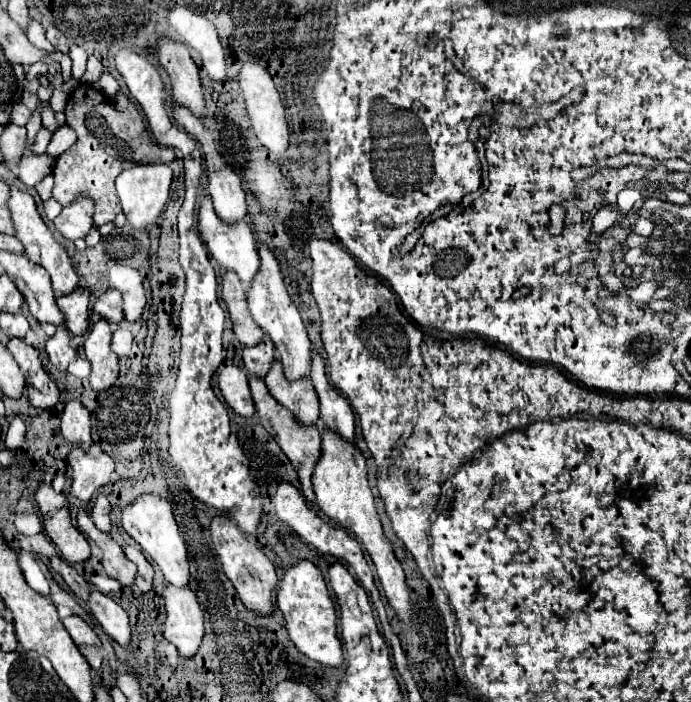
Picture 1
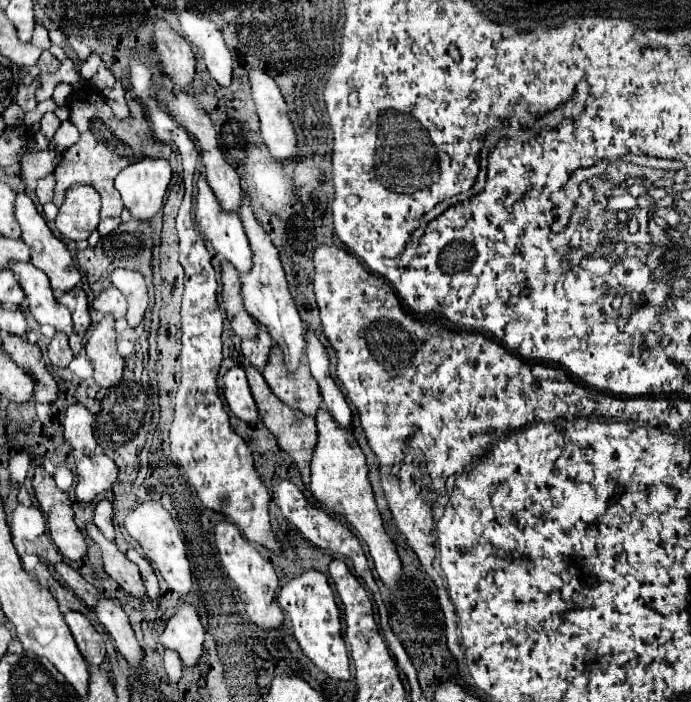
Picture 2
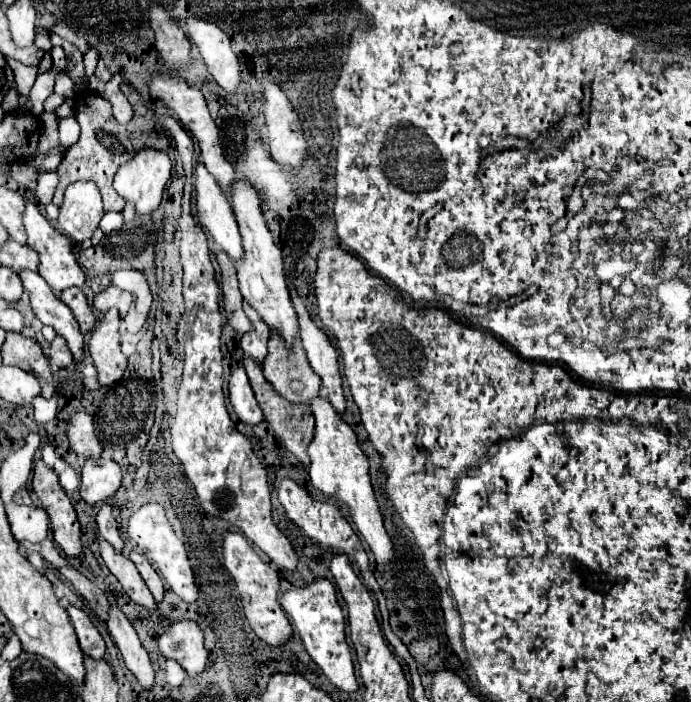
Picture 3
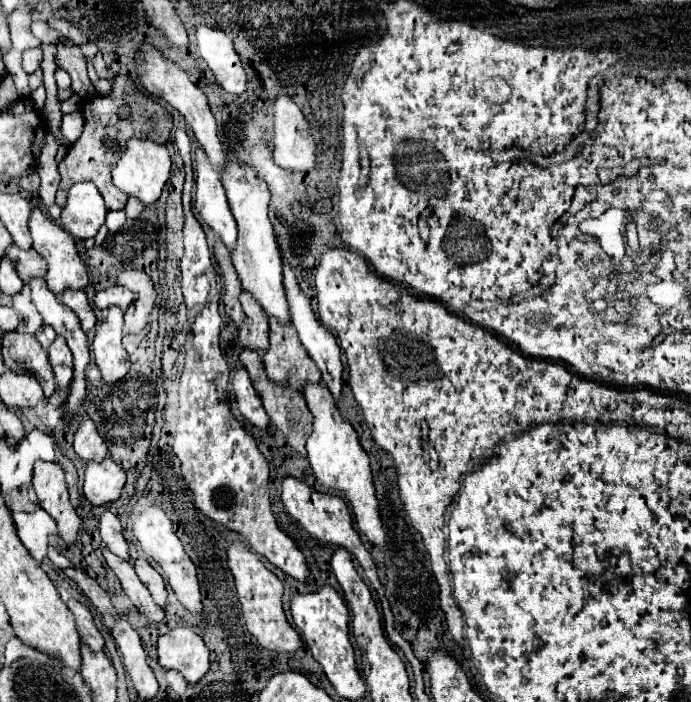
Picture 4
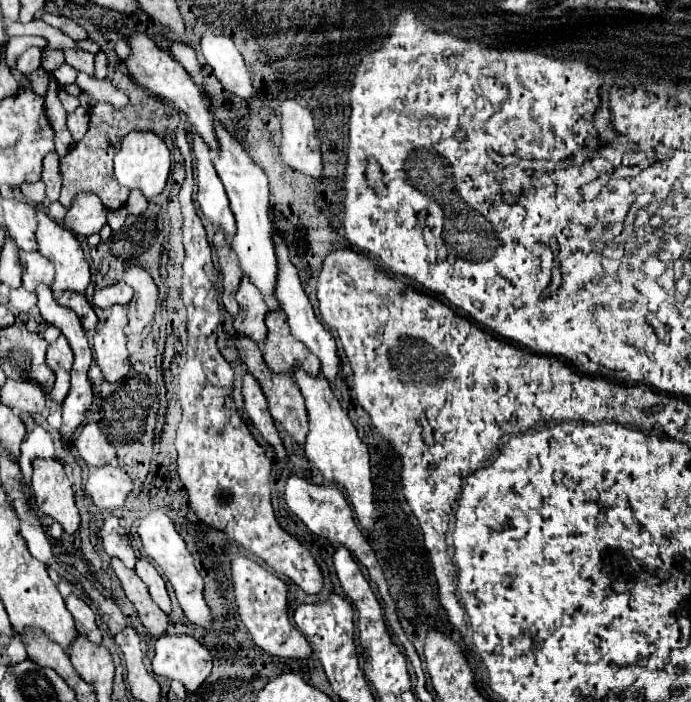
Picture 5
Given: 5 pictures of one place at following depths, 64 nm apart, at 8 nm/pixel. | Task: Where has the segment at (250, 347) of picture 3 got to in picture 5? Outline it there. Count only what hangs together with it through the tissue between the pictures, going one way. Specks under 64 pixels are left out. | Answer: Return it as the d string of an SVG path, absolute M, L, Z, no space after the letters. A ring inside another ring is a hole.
M244 276L240 282L240 288L236 292L236 302L238 302L238 314L234 316L234 328L240 334L262 344L266 336L264 318L268 312L268 304L264 302L260 290L256 290L252 282L248 282L248 276Z

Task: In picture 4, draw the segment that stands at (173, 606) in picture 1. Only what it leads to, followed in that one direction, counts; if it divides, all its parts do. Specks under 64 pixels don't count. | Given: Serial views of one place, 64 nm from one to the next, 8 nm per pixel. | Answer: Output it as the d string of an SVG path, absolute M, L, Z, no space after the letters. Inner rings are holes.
M174 628L156 642L158 664L164 670L176 670L188 684L200 682L210 670L210 652L202 638L190 628Z

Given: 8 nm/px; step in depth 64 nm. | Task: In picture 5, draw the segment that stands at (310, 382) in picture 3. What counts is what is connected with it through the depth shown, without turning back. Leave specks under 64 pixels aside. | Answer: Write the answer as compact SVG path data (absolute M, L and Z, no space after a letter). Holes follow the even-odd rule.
M282 308L268 310L266 328L268 334L262 342L262 354L270 370L292 372L292 368L298 366L310 374L320 374L318 358L298 338L290 334L288 318Z

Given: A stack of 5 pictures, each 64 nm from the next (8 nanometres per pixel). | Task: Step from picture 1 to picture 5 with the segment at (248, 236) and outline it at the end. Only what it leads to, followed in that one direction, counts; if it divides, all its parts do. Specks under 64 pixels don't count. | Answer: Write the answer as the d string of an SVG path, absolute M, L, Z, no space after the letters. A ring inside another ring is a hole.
M192 134L192 152L196 156L196 170L198 170L198 194L196 200L200 204L202 214L212 220L216 230L224 230L228 240L236 232L234 214L228 206L228 196L224 192L224 186L212 166L210 148L204 144L204 140L198 134Z

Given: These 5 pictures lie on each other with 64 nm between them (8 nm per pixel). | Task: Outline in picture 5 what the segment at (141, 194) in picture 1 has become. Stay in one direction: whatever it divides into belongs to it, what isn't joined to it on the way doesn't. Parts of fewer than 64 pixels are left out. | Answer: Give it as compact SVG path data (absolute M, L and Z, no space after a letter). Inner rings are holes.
M132 130L130 134L124 136L120 152L114 156L114 176L122 186L130 190L138 188L146 198L154 198L162 192L168 174L170 174L170 150L158 134L148 130Z

